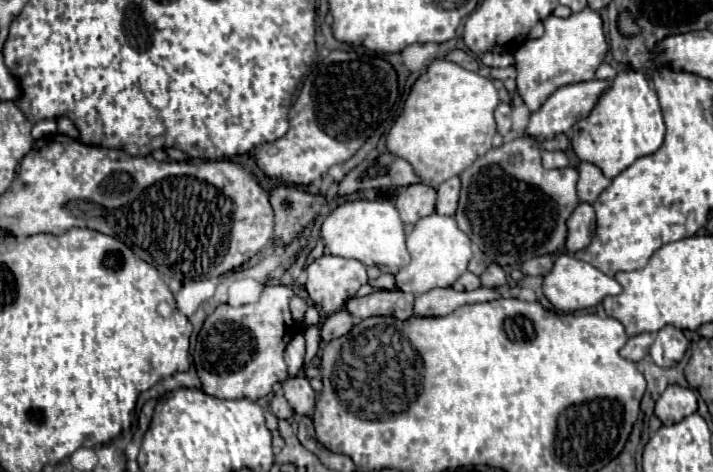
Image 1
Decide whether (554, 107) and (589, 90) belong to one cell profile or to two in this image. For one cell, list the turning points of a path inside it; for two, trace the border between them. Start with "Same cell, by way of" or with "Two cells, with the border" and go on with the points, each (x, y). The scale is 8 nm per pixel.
Same cell, by way of (569, 94)

